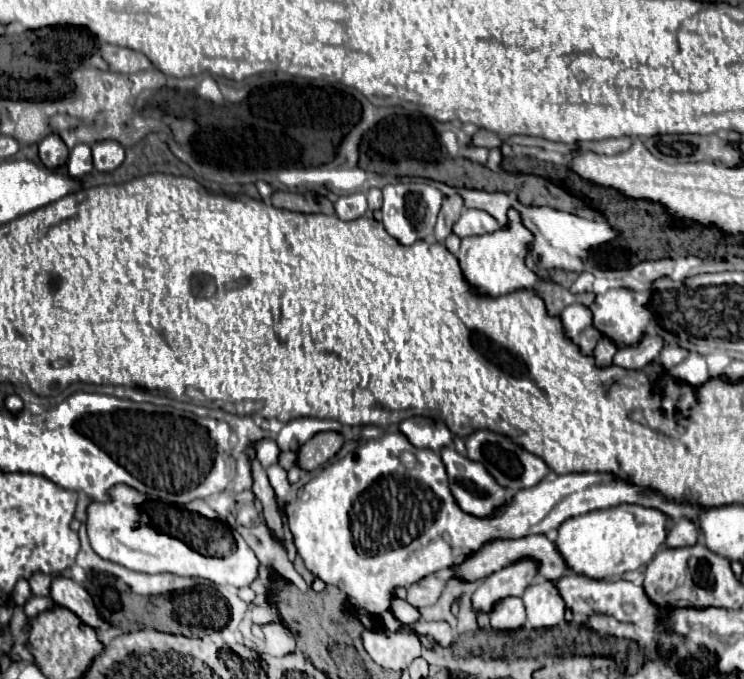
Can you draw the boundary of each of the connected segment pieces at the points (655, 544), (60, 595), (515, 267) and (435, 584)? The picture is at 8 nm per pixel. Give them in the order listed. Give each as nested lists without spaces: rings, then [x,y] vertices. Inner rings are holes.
[[[617,505],[561,523],[557,529],[555,547],[571,573],[597,581],[615,579],[625,571],[635,571],[651,561],[651,557],[663,547],[665,525],[667,517],[657,509],[647,509],[641,505]]]
[[[57,575],[51,581],[51,599],[61,605],[71,609],[83,623],[91,625],[91,627],[101,627],[101,629],[109,629],[109,625],[99,617],[89,593],[83,589],[83,585],[75,583],[69,577]]]
[[[515,209],[509,211],[511,225],[509,229],[495,231],[493,235],[481,235],[481,237],[469,237],[461,239],[461,249],[457,253],[463,279],[479,293],[487,297],[501,297],[519,289],[531,289],[537,283],[537,275],[525,267],[525,261],[519,257],[519,253],[533,241],[533,235],[527,227],[521,225],[519,213]]]
[[[427,575],[421,581],[417,581],[417,583],[413,583],[413,585],[407,587],[405,601],[411,603],[417,609],[427,607],[427,605],[433,605],[439,599],[439,595],[441,595],[443,585],[445,585],[443,579],[439,579],[435,575]]]

